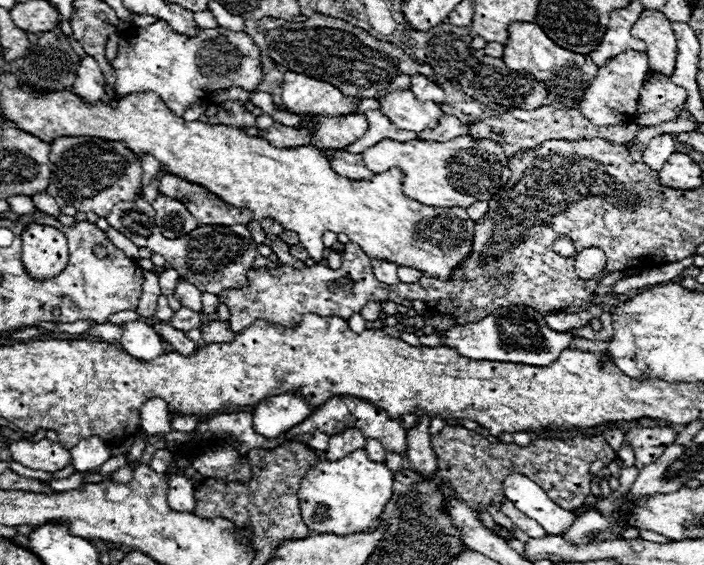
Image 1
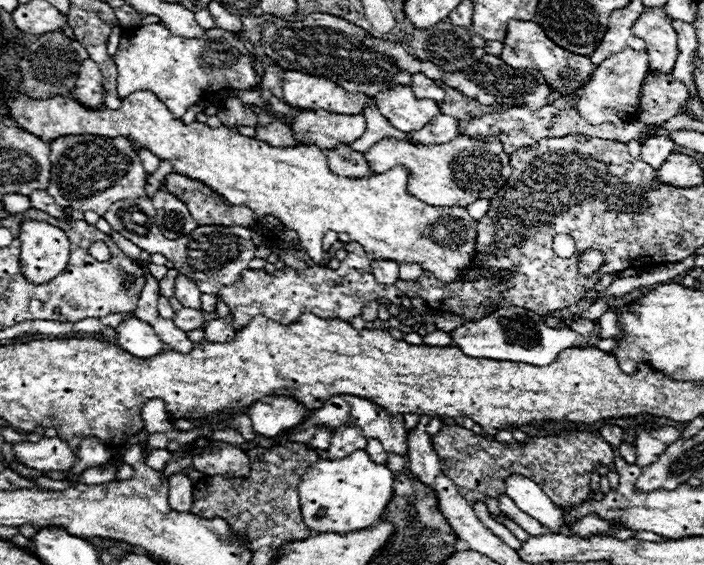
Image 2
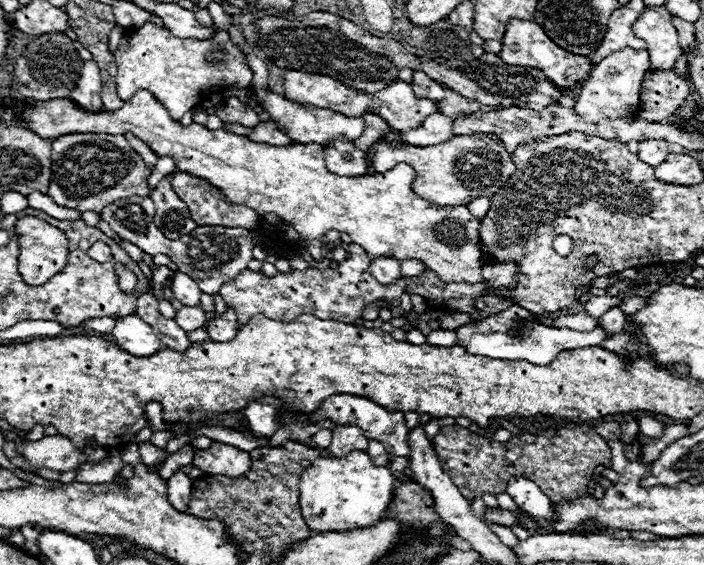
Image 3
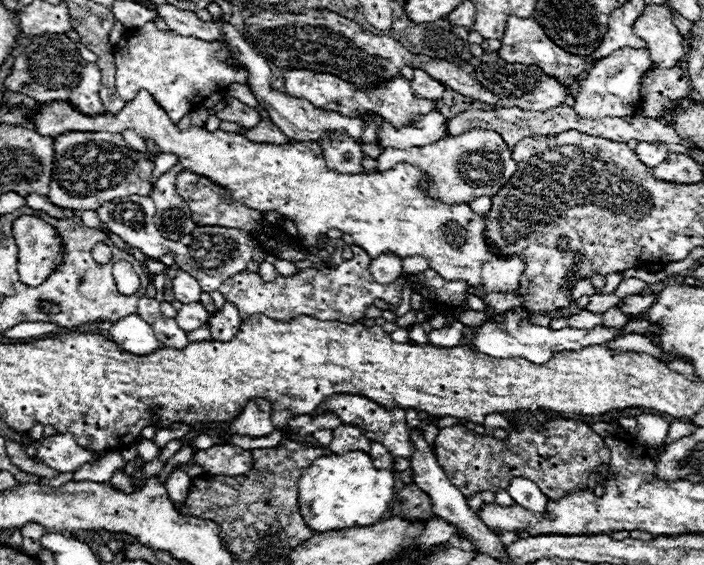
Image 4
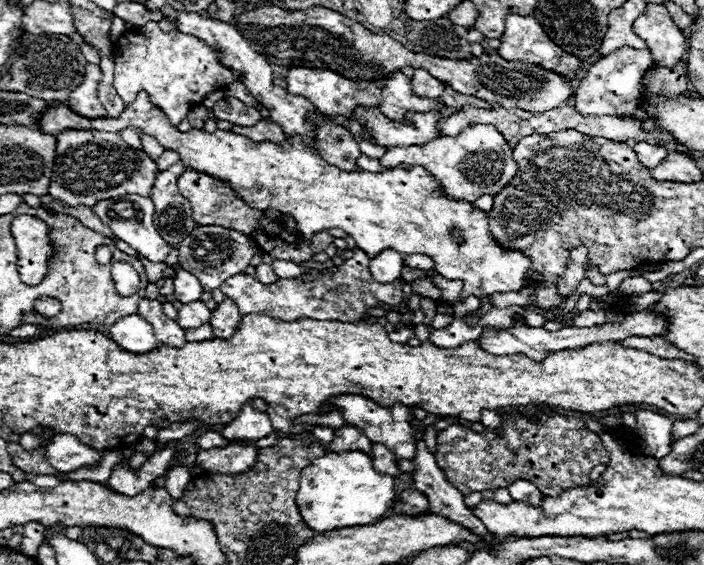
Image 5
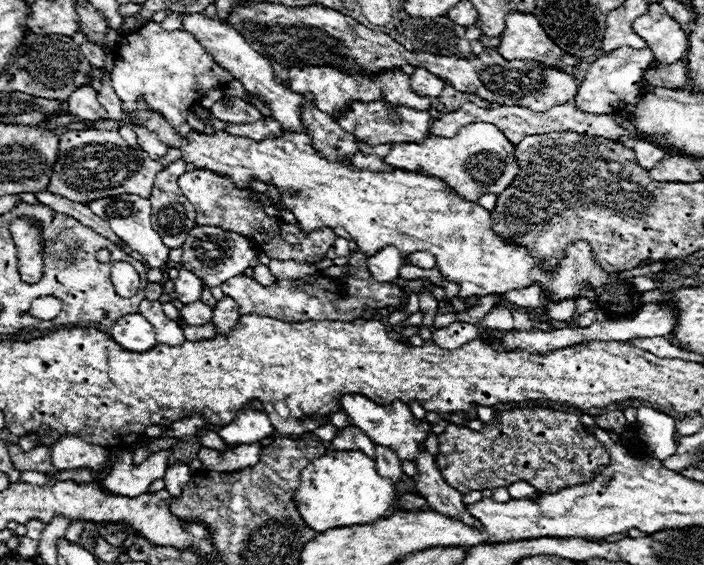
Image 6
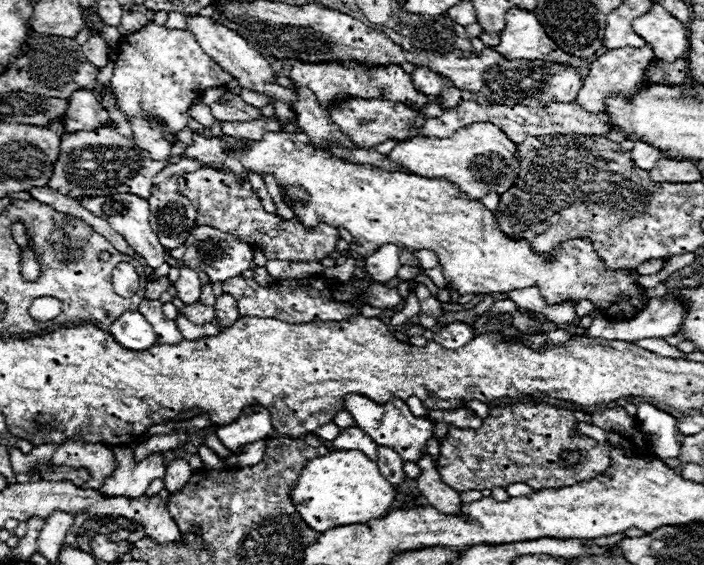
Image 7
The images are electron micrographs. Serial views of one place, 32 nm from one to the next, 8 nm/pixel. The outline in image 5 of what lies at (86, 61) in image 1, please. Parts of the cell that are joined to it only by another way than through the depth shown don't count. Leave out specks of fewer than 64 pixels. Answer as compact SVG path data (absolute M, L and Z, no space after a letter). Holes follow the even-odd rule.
M88 64L86 68L86 82L82 82L68 100L68 106L72 112L84 116L84 118L102 118L106 116L104 106L98 102L98 82L102 78L102 70L96 64Z

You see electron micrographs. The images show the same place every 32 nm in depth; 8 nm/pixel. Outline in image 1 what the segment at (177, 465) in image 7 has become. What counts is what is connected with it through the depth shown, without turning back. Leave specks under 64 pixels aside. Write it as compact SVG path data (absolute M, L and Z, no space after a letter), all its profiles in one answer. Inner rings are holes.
M170 474L170 492L168 504L176 512L192 512L194 510L194 484L190 478L182 474Z

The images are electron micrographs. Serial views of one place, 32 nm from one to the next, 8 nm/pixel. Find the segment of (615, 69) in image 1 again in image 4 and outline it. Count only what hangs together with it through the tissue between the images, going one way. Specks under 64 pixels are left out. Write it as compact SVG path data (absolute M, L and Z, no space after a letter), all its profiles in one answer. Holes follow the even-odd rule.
M620 48L610 56L598 60L584 80L580 80L580 88L576 94L574 110L580 116L636 116L640 110L640 88L644 74L652 68L650 52L648 50L634 50L634 48Z

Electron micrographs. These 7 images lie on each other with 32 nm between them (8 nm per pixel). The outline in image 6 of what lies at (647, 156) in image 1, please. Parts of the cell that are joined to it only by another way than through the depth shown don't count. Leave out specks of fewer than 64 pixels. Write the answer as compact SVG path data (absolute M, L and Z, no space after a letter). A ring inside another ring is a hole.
M638 140L632 150L634 150L638 166L642 166L646 170L654 168L654 164L658 164L658 160L662 160L666 156L666 150L658 148L658 146L650 144L650 142L644 142L644 140Z

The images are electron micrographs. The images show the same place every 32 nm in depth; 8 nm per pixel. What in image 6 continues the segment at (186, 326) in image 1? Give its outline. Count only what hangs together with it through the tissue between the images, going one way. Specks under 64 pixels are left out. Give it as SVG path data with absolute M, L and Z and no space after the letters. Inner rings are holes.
M200 300L194 304L184 304L184 308L180 310L180 316L184 318L184 322L194 324L194 326L202 326L206 322L212 322L212 308L208 308L206 304L202 304Z

